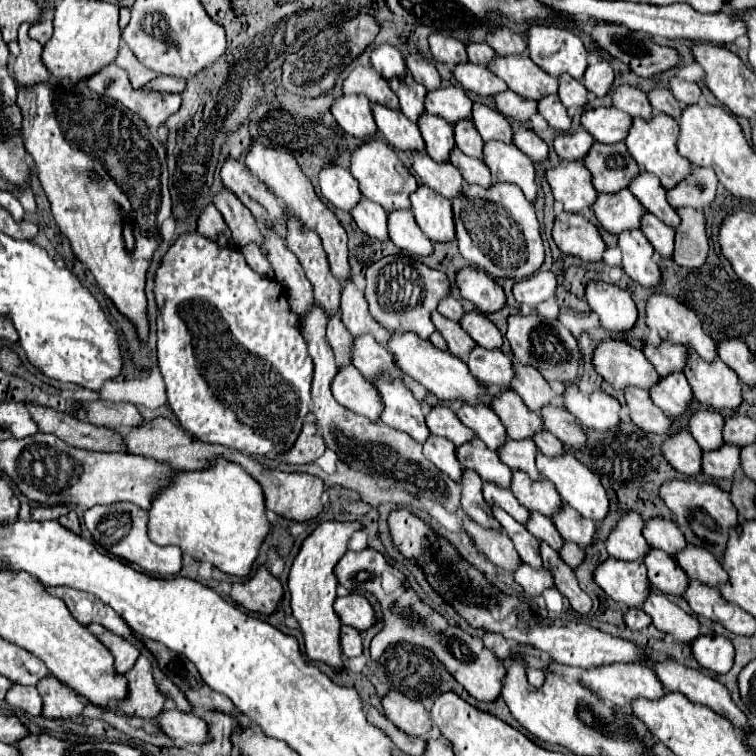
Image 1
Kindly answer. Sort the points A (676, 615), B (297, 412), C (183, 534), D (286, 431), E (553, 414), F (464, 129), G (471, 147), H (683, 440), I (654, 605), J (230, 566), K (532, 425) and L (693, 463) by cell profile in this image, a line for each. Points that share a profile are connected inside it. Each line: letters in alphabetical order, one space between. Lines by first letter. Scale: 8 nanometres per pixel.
A I
B D
C J
E
F G
H L
K

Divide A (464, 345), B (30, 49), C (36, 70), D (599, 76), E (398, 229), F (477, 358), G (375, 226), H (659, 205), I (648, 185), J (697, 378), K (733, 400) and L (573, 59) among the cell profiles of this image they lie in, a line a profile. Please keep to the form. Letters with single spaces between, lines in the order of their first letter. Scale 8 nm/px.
A
B C
D
E
F
G
H I
J K
L

